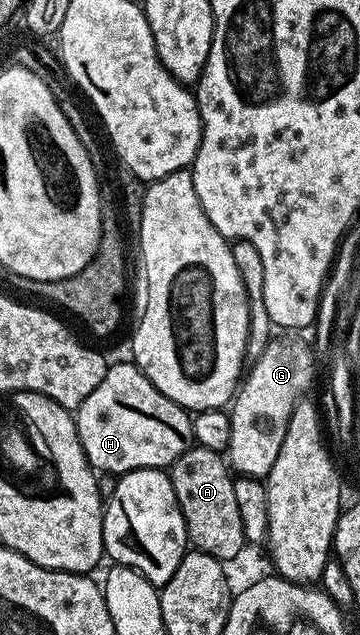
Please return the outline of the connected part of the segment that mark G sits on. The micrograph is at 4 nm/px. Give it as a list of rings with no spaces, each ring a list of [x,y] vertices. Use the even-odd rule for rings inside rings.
[[[277,336],[248,366],[228,410],[227,461],[232,472],[242,477],[268,477],[271,467],[275,467],[275,459],[279,459],[279,447],[293,409],[308,394],[305,392],[313,381],[312,351],[297,338],[300,336]]]

